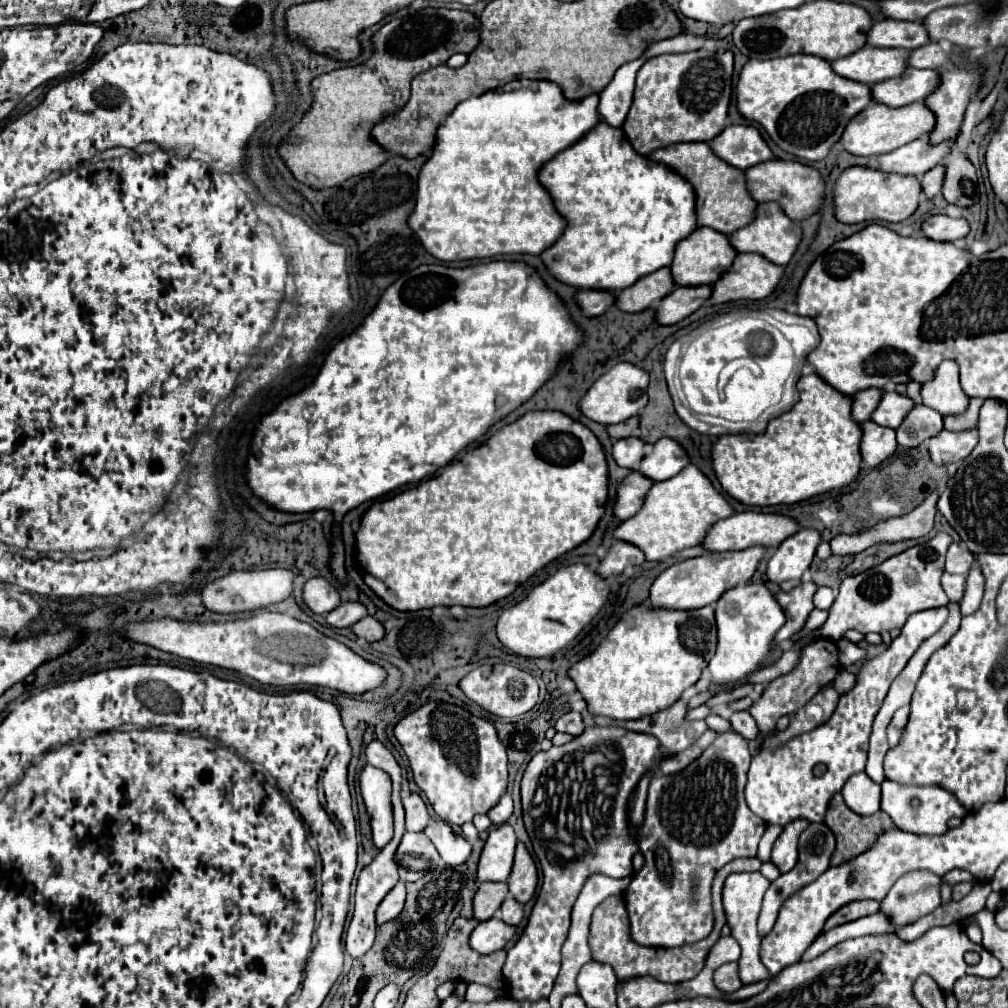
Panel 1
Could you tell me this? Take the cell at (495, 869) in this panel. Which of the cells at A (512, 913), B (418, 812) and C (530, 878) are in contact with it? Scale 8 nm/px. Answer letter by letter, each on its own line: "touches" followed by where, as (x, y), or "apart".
A: apart
B: apart
C: touches (512, 861)

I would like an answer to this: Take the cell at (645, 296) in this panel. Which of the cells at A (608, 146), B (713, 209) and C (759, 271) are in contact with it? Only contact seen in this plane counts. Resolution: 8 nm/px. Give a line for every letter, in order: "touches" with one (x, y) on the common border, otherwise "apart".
A: touches (641, 278)
B: apart
C: apart

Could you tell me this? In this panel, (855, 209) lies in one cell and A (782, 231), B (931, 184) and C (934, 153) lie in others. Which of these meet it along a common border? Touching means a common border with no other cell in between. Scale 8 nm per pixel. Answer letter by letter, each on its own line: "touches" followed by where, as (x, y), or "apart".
A: apart
B: touches (919, 188)
C: touches (895, 173)

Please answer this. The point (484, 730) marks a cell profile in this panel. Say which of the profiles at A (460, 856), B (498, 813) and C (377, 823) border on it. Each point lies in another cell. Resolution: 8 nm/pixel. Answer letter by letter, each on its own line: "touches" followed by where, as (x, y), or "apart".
A: touches (443, 820)
B: touches (497, 802)
C: apart

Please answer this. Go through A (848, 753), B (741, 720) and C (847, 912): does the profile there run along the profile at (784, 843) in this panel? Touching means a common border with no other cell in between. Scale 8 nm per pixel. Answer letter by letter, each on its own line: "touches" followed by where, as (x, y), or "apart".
A: touches (797, 820)
B: apart
C: apart

